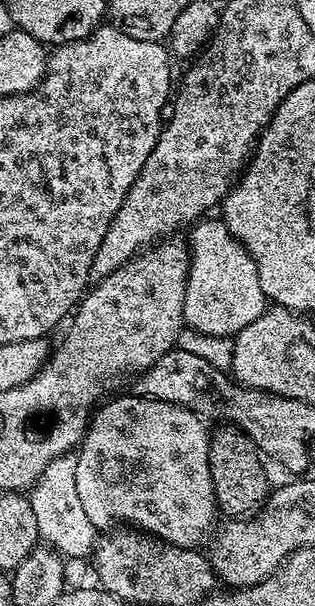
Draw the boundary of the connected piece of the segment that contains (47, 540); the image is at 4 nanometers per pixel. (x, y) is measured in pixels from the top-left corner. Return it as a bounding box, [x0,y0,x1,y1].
[28,453,96,558]

